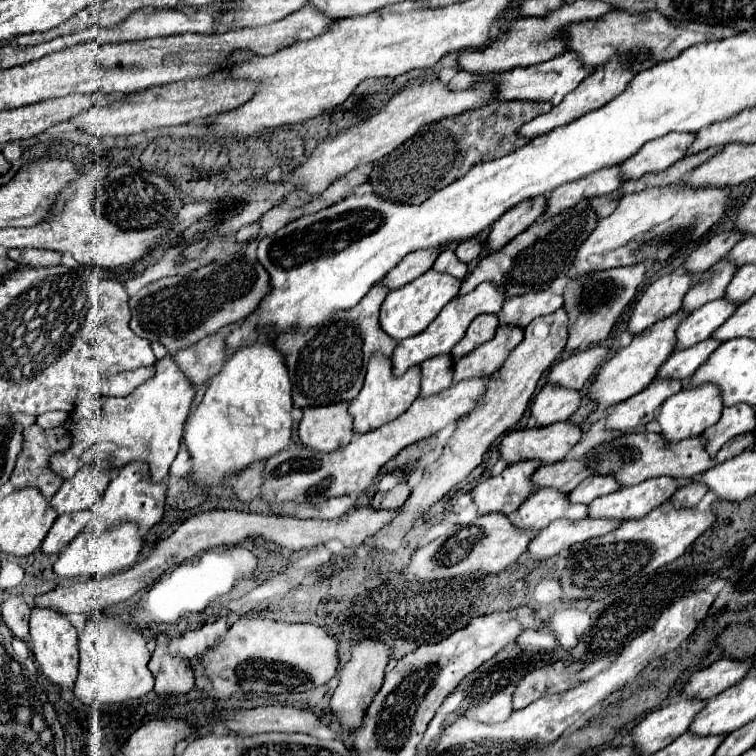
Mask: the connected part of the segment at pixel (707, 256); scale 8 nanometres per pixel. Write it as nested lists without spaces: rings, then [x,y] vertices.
[[[729,231],[729,233],[719,233],[713,239],[709,239],[705,245],[701,245],[699,249],[695,249],[683,263],[683,269],[687,273],[703,273],[707,271],[711,265],[715,265],[717,261],[721,261],[727,251],[731,251],[731,247],[741,239],[743,235],[739,235],[737,231]]]

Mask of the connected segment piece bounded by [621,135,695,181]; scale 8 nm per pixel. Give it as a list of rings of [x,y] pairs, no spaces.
[[[665,135],[663,139],[655,139],[655,143],[647,143],[643,151],[637,151],[623,163],[621,177],[623,181],[639,179],[645,173],[657,173],[679,161],[685,149],[693,143],[695,135]]]

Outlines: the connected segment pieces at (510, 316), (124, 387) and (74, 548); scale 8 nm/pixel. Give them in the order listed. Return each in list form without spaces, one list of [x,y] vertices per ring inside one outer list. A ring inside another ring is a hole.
[[[537,291],[531,295],[521,295],[519,299],[507,299],[503,303],[499,317],[499,325],[513,325],[525,329],[537,315],[549,315],[563,307],[563,297],[551,291]]]
[[[137,367],[131,371],[121,371],[119,375],[105,379],[103,395],[105,397],[127,397],[135,387],[143,385],[153,375],[155,375],[153,367]]]
[[[125,523],[125,525],[117,525],[105,533],[97,533],[91,529],[81,531],[71,545],[65,547],[65,551],[59,555],[57,563],[53,565],[53,571],[57,575],[57,579],[73,579],[73,577],[91,577],[102,579],[105,576],[119,573],[129,569],[131,565],[135,565],[137,555],[141,551],[141,535],[137,525],[133,523]]]

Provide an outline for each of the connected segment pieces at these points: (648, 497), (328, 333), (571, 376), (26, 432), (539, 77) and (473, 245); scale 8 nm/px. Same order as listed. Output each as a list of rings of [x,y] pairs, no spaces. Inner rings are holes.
[[[673,477],[647,479],[633,487],[623,487],[615,493],[591,501],[587,517],[635,521],[645,517],[653,507],[669,501],[675,491],[677,491],[677,479]]]
[[[377,283],[351,311],[339,311],[333,315],[333,321],[313,327],[307,333],[293,331],[275,339],[275,347],[285,357],[289,369],[295,407],[305,409],[333,403],[351,403],[363,387],[371,355],[381,353],[383,357],[389,357],[393,353],[397,341],[385,335],[379,327],[379,307],[385,295],[387,291]]]
[[[591,347],[585,351],[575,351],[571,357],[551,367],[547,375],[547,383],[579,391],[585,387],[591,375],[595,375],[605,355],[607,355],[607,347]]]
[[[31,425],[23,429],[23,451],[15,463],[15,471],[11,473],[11,483],[15,489],[39,487],[43,497],[51,497],[63,483],[61,477],[53,475],[47,467],[47,459],[55,451],[63,451],[69,447],[69,433],[61,427],[41,429],[39,425]]]
[[[567,51],[547,63],[539,63],[539,65],[531,65],[531,67],[515,67],[511,71],[505,71],[505,73],[493,73],[493,75],[471,75],[471,73],[465,73],[465,71],[459,71],[449,87],[451,89],[467,89],[471,87],[477,79],[495,79],[499,83],[499,93],[497,93],[497,99],[499,101],[549,101],[553,105],[559,105],[563,101],[563,97],[567,93],[571,93],[573,89],[577,89],[577,85],[591,75],[591,69],[585,67],[579,59],[579,55],[575,55],[573,51]]]
[[[467,239],[467,241],[461,241],[459,247],[455,249],[457,253],[457,259],[463,261],[463,263],[471,263],[473,259],[477,259],[483,251],[483,243],[479,239]]]

